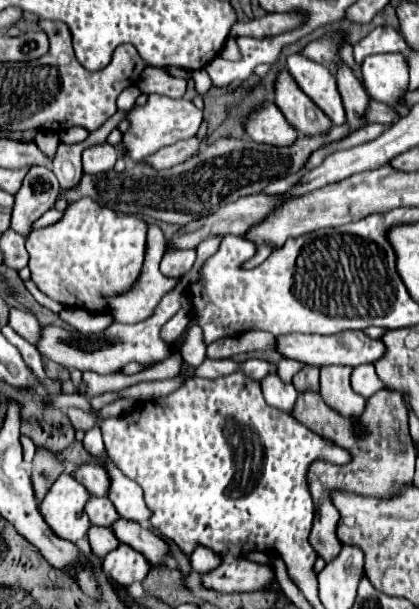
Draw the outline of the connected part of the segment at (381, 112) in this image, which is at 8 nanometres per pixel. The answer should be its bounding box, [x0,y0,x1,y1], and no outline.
[366,97,400,125]

